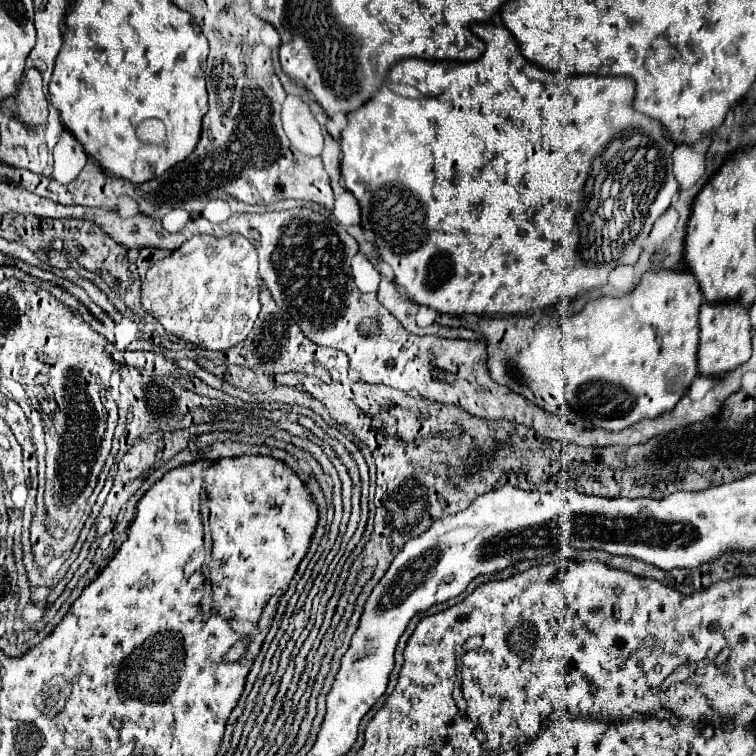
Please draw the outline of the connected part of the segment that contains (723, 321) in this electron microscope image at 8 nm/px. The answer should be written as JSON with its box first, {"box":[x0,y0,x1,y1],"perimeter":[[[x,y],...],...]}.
{"box":[698,301,752,375],"perimeter":[[[734,301],[702,303],[700,309],[700,347],[698,347],[698,369],[702,375],[724,375],[750,359],[752,325],[748,307]]]}

